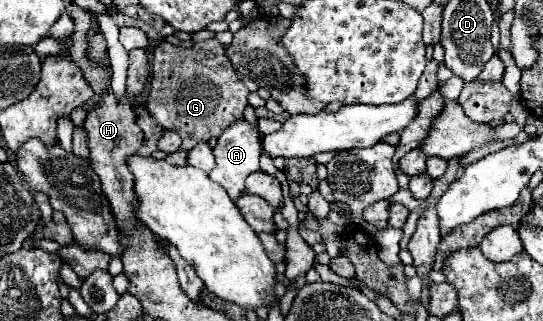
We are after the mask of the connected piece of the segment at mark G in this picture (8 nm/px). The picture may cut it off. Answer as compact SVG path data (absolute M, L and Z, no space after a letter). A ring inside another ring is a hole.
M216 39L200 41L192 47L174 47L166 41L158 43L152 53L152 77L146 107L154 121L176 131L182 137L182 149L190 151L196 143L220 137L228 123L244 117L248 105L248 89L232 71L224 47Z

